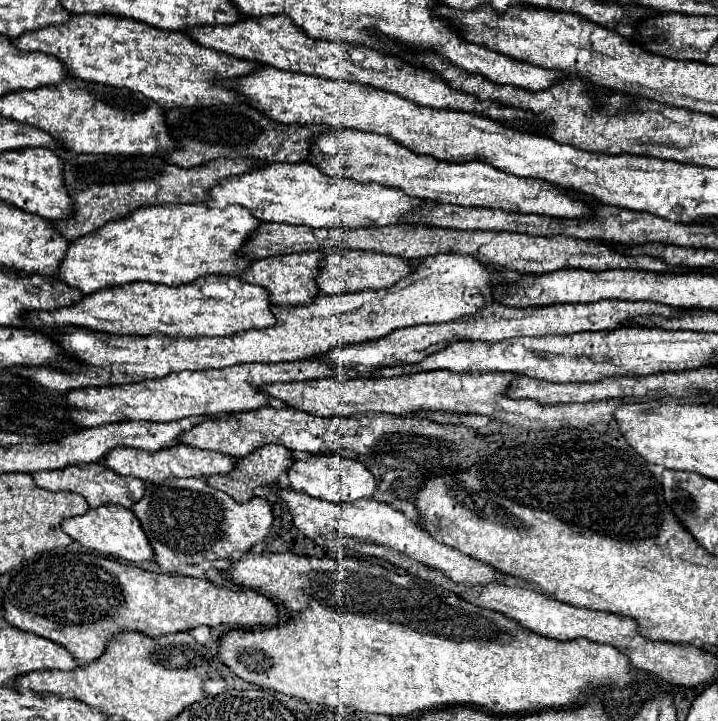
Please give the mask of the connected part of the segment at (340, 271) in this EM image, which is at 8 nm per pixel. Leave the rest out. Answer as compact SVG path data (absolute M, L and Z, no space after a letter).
M321 250L325 260L321 274L317 276L317 286L325 294L343 294L343 292L359 292L359 290L383 290L387 286L395 286L401 278L411 274L411 266L405 264L401 258L393 258L387 254L373 254L361 250Z

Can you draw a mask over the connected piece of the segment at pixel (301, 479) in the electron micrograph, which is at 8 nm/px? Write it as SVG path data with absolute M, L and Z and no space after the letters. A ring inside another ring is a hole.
M323 454L323 456L311 456L309 460L297 460L287 474L293 490L337 504L371 498L377 488L373 474L359 460L343 458L339 454Z

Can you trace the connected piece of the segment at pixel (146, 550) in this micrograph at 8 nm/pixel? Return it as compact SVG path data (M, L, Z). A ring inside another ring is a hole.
M109 504L109 506L101 506L101 508L91 508L87 514L83 516L75 516L75 518L67 518L61 524L63 532L69 534L73 540L77 540L81 546L91 548L95 552L107 554L107 556L115 556L127 562L147 562L147 560L155 560L155 550L151 548L139 518L117 504Z

